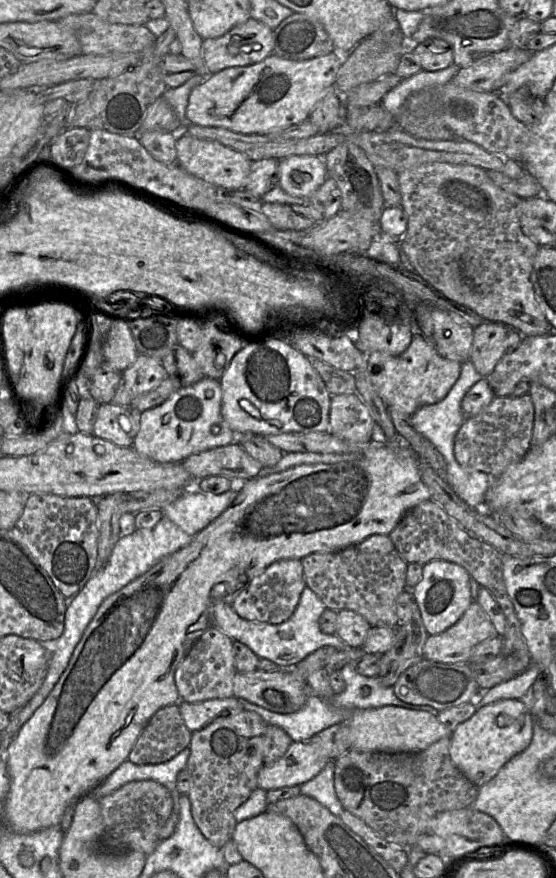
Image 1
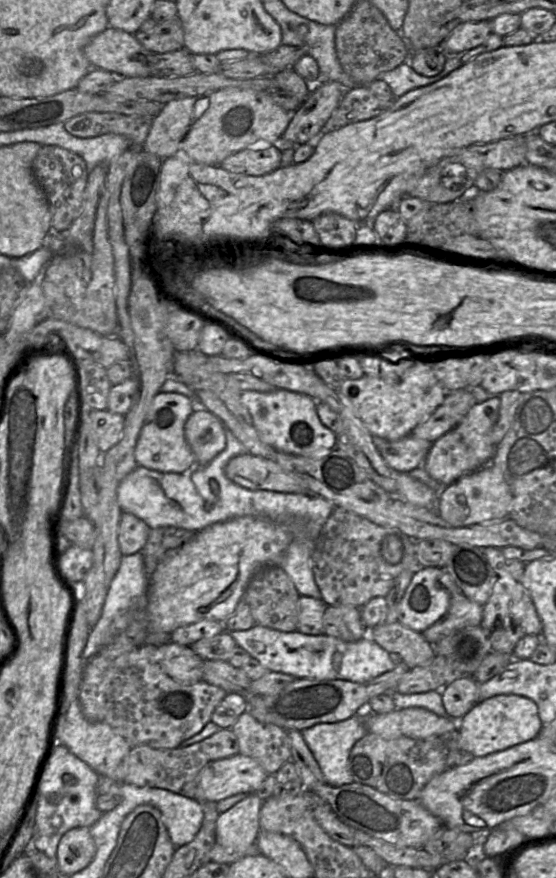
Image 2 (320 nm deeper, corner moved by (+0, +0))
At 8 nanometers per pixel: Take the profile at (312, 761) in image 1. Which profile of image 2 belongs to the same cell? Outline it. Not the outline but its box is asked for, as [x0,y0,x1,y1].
[197,753,268,802]

